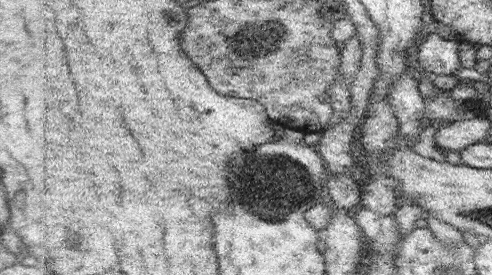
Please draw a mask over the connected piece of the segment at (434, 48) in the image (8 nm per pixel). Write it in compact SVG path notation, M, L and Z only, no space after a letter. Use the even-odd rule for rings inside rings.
M431 28L425 35L426 40L418 45L419 62L428 72L438 75L454 75L460 72L462 56L461 41L448 40Z

